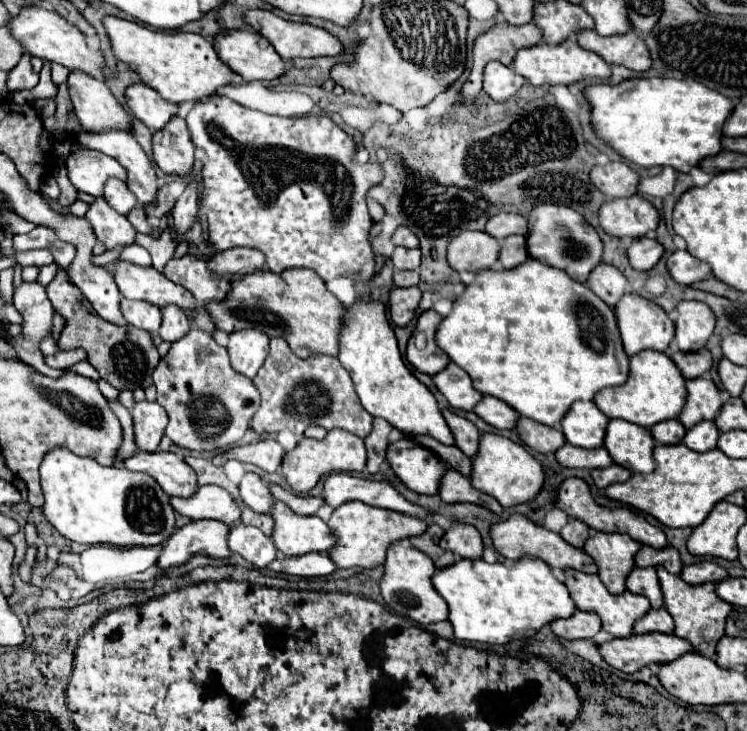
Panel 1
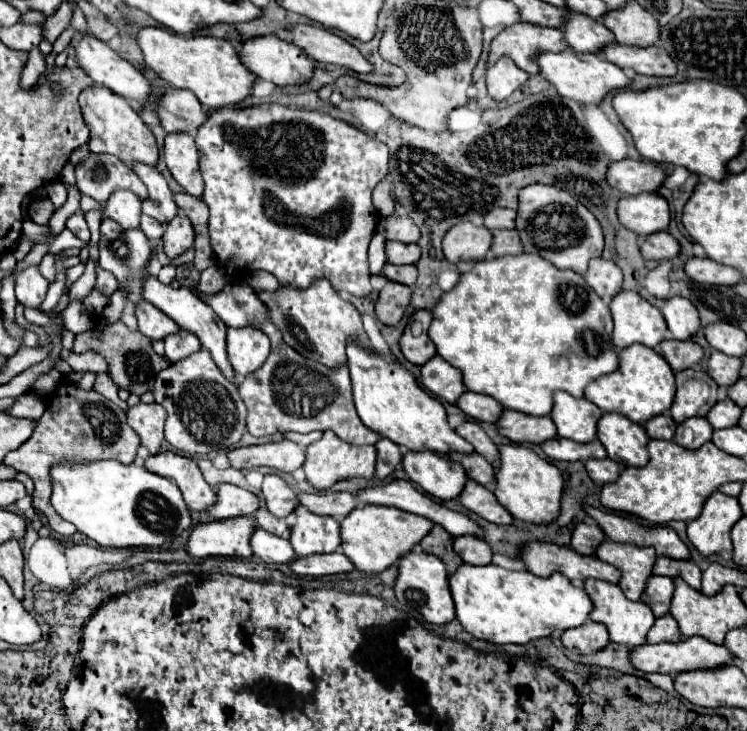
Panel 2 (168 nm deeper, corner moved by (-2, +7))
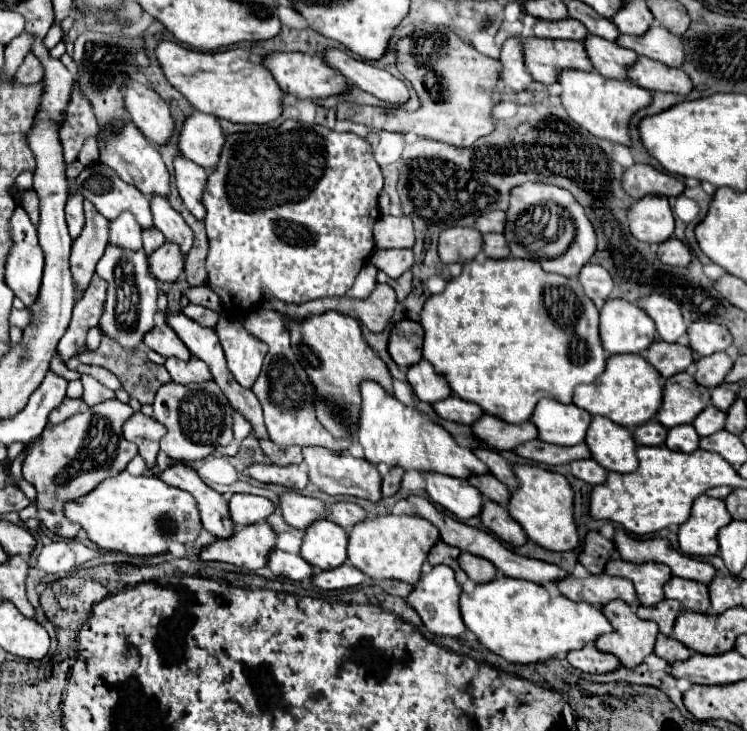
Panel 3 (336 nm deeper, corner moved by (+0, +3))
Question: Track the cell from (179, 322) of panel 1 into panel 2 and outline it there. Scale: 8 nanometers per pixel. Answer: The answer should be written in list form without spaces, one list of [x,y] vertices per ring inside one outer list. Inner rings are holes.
[[[183,328],[165,338],[165,358],[169,362],[177,362],[179,358],[187,358],[187,354],[193,354],[199,348],[201,348],[199,338],[195,338],[193,332],[183,330]]]

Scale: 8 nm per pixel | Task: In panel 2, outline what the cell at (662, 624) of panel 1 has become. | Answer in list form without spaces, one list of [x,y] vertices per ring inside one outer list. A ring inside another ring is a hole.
[[[665,614],[655,620],[651,630],[647,632],[647,642],[649,644],[659,644],[659,642],[679,642],[681,632],[671,614]]]

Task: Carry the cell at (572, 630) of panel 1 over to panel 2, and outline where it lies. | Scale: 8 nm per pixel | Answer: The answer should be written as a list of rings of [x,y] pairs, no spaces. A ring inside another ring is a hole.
[[[587,622],[579,628],[569,628],[561,636],[563,646],[577,654],[591,654],[607,646],[609,634],[601,622]]]

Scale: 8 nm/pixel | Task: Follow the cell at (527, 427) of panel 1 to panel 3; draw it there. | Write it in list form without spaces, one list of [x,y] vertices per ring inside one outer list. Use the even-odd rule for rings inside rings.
[[[483,414],[477,422],[473,422],[471,430],[493,450],[515,450],[519,444],[529,442],[537,436],[537,428],[533,426],[533,422],[509,426],[499,418],[489,418],[489,414]]]

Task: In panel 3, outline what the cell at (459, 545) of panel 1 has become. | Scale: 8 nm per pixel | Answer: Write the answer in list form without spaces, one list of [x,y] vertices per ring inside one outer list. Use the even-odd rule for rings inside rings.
[[[469,552],[461,554],[459,564],[465,570],[465,574],[469,576],[469,580],[473,580],[475,584],[485,584],[485,582],[497,578],[497,568],[489,560],[477,558],[477,556],[469,554]]]

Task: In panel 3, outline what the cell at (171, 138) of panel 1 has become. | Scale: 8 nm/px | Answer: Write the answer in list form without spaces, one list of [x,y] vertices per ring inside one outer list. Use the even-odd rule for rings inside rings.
[[[185,156],[175,158],[175,184],[181,194],[185,208],[203,222],[205,206],[203,206],[203,190],[207,186],[207,174],[195,162],[189,162]]]

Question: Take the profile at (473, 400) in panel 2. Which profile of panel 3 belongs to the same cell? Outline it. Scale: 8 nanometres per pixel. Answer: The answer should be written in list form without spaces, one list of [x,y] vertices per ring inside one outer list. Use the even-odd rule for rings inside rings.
[[[453,396],[435,402],[433,410],[443,420],[451,420],[457,424],[473,424],[483,414],[483,410],[479,406],[473,406],[469,402],[461,402],[459,398],[453,398]]]

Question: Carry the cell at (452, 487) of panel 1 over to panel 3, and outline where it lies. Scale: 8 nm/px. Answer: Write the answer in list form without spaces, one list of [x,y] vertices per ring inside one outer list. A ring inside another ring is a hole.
[[[485,502],[481,520],[489,532],[493,532],[497,538],[501,538],[503,542],[507,542],[515,548],[523,546],[527,542],[525,530],[521,530],[521,526],[511,518],[507,508],[497,506],[495,502]]]

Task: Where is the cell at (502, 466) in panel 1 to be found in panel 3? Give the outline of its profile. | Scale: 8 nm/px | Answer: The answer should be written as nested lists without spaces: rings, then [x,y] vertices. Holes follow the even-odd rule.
[[[513,466],[515,476],[519,478],[519,490],[513,492],[507,506],[509,514],[521,524],[529,540],[537,546],[553,552],[569,552],[579,546],[579,534],[573,520],[573,488],[567,478],[555,472],[549,472],[539,466]]]

